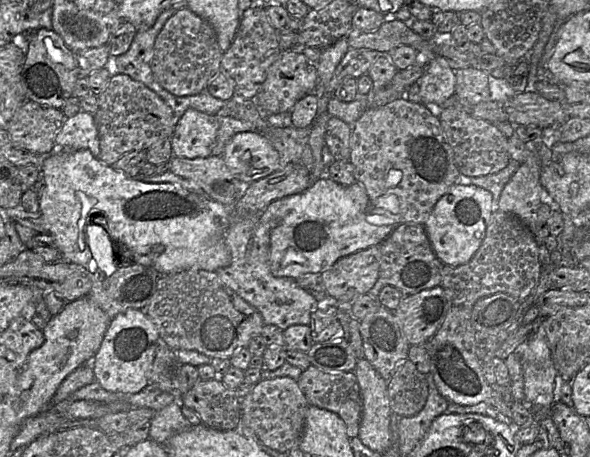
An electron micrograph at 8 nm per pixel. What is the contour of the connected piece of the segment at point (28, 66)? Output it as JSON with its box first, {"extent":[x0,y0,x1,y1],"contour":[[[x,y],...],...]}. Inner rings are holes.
{"extent":[21,28,77,109],"contour":[[[39,28],[28,34],[27,51],[21,69],[21,80],[27,100],[61,109],[72,97],[77,77],[76,55],[52,29]]]}

